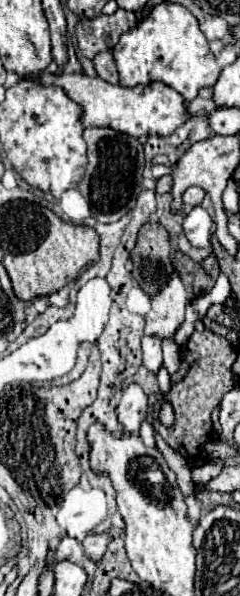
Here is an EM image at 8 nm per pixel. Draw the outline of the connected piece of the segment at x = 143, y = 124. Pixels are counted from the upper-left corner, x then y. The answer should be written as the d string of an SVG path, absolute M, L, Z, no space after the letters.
M39 73L37 75L45 85L61 85L65 93L83 107L83 125L85 127L111 127L115 131L127 133L131 137L143 137L143 135L171 135L179 125L183 125L191 113L187 107L187 101L167 87L163 81L151 81L149 85L135 85L135 87L123 87L123 85L111 85L103 81L101 77L87 77L85 73L77 75L51 75L51 73Z

